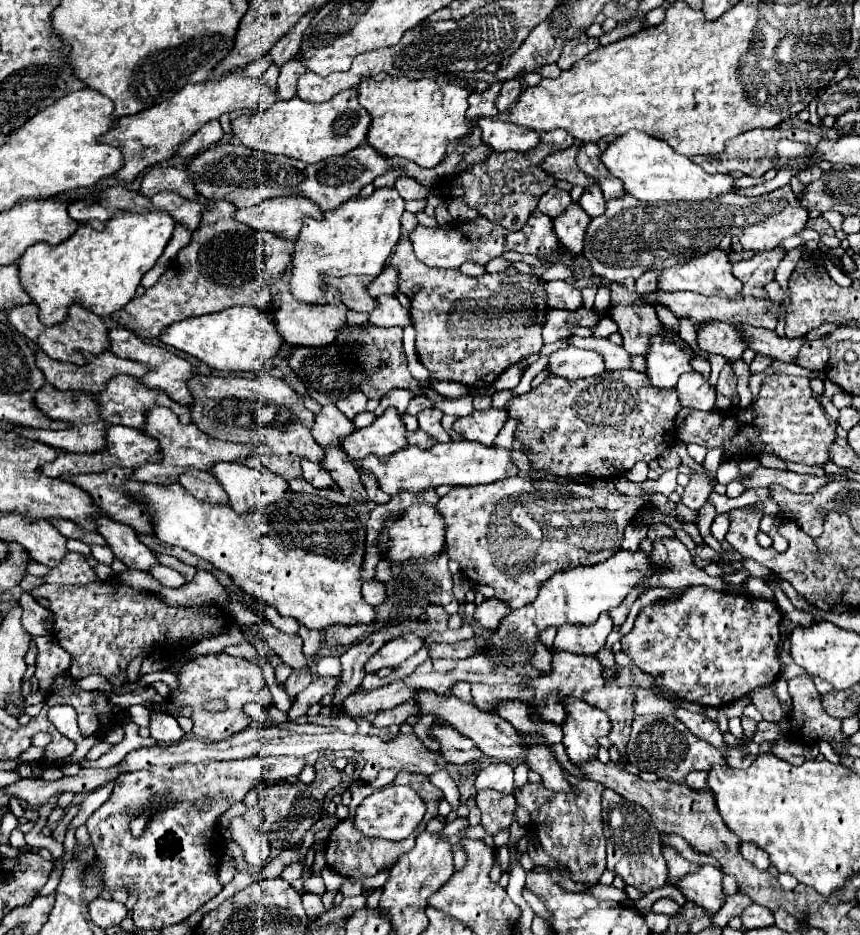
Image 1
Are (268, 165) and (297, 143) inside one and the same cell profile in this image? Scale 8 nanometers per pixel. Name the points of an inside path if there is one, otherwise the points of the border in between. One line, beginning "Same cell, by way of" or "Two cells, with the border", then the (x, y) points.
Two cells, with the border (237, 142), (253, 150), (268, 152), (272, 155), (283, 155), (287, 158), (306, 162), (307, 164), (321, 163), (330, 157), (342, 156), (351, 152)

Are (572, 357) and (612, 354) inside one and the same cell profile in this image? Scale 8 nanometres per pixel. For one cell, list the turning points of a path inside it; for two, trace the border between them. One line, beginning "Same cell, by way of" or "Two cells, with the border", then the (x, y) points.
Two cells, with the border (549, 356), (557, 352), (557, 350), (566, 350), (570, 347), (590, 350), (596, 353), (600, 353), (602, 359), (604, 360), (606, 369)

